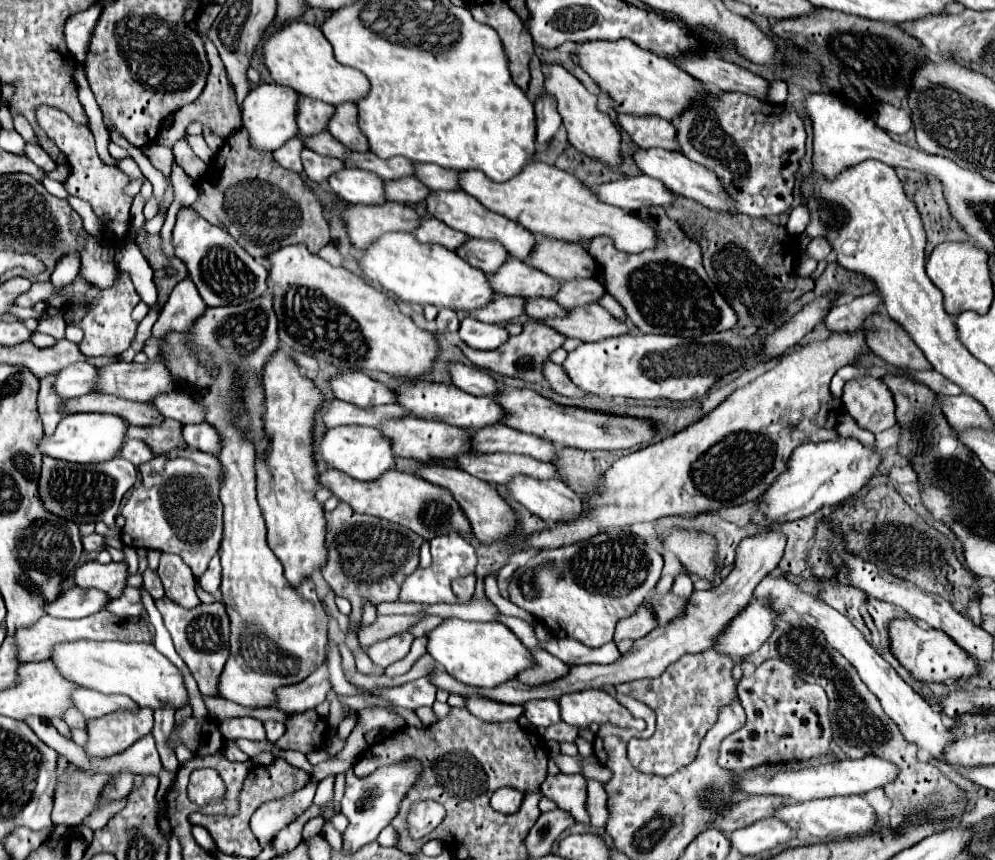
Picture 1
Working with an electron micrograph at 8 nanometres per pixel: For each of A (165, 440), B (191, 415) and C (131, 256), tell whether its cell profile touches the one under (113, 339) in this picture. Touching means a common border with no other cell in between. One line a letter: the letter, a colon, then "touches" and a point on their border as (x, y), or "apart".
A: apart
B: apart
C: touches (131, 281)

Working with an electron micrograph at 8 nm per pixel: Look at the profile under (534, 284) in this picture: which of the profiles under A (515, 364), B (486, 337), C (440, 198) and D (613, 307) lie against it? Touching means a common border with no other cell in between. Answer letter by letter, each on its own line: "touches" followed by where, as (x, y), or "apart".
A: apart
B: apart
C: touches (517, 258)
D: apart

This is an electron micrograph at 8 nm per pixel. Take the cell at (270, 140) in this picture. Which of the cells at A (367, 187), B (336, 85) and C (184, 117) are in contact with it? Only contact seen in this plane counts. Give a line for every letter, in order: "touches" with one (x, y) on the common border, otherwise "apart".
A: apart
B: touches (287, 87)
C: touches (240, 117)

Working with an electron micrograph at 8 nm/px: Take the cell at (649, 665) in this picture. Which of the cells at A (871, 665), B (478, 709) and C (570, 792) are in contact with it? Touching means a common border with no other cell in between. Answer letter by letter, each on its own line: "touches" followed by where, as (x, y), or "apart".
A: touches (760, 581)
B: touches (493, 700)
C: apart

